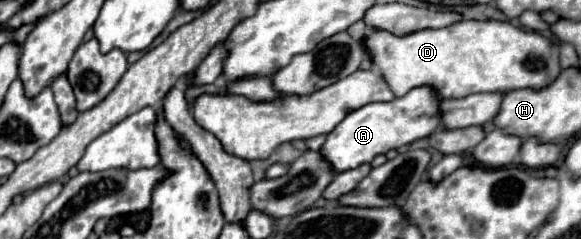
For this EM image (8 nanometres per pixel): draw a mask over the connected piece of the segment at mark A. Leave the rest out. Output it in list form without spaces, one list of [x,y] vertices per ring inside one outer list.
[[[419,86],[391,102],[367,104],[355,112],[349,112],[345,120],[339,122],[333,132],[327,134],[327,142],[321,152],[337,172],[369,164],[377,154],[387,154],[387,150],[391,148],[401,148],[439,130],[443,124],[441,102],[443,100],[435,88]]]

